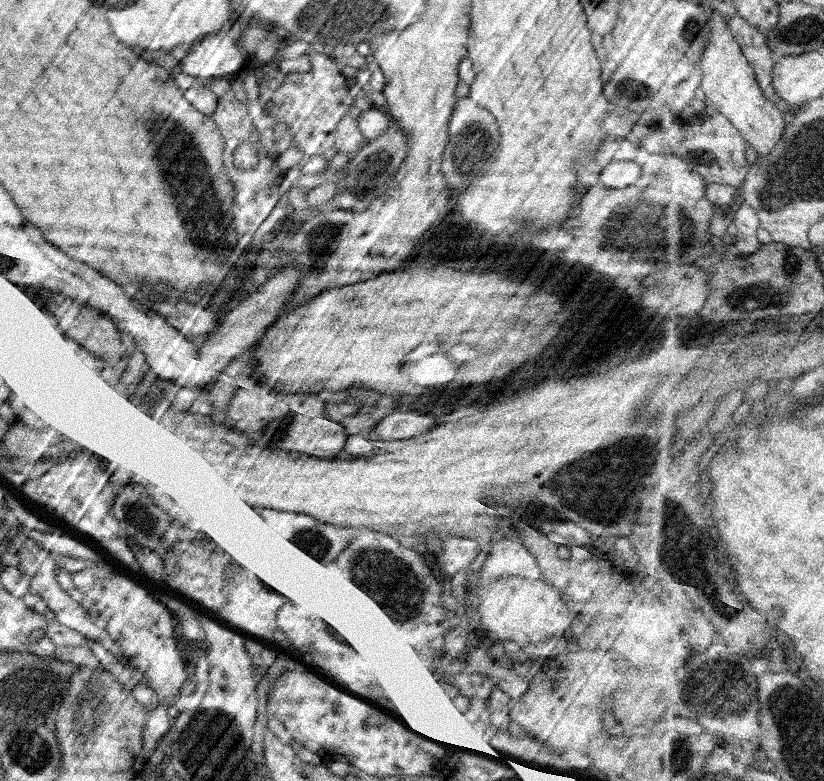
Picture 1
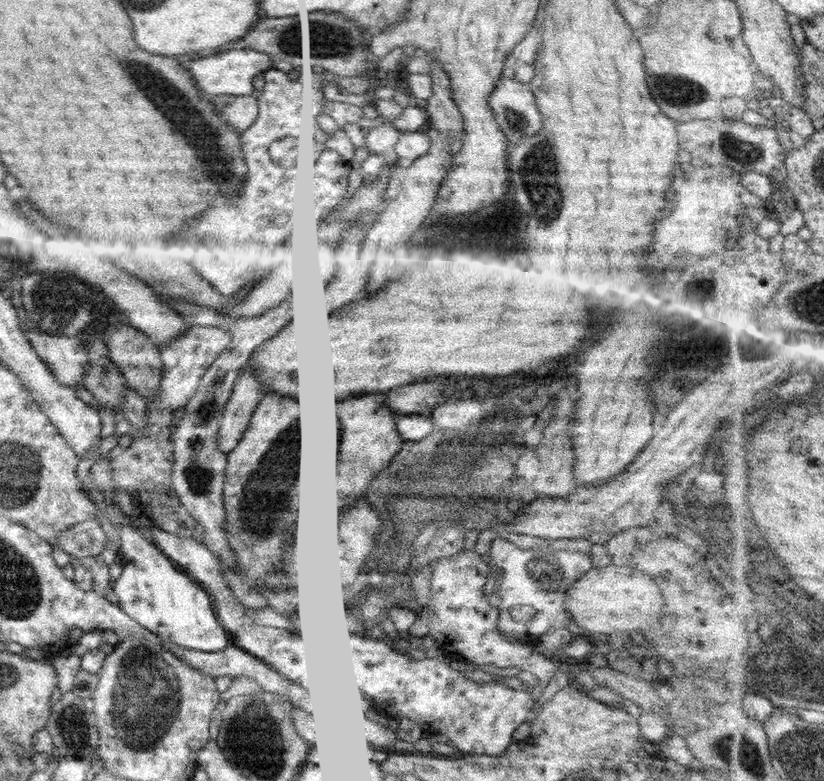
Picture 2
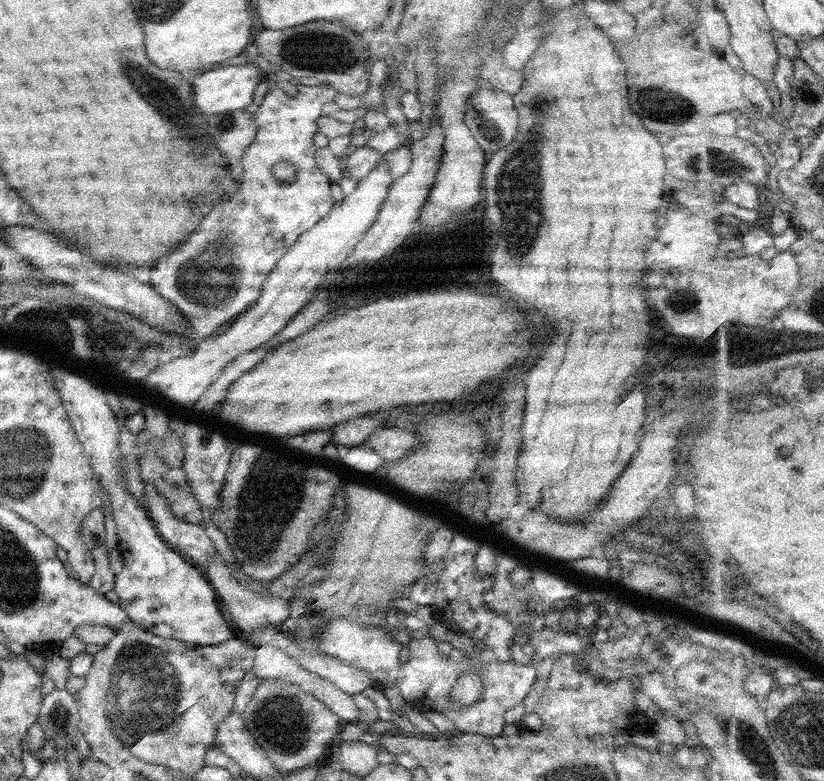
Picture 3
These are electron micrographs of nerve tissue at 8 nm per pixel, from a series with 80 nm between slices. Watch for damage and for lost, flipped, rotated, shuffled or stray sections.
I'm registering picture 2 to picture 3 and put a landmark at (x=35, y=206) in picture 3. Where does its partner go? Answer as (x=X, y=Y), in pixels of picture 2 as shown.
(x=27, y=180)

